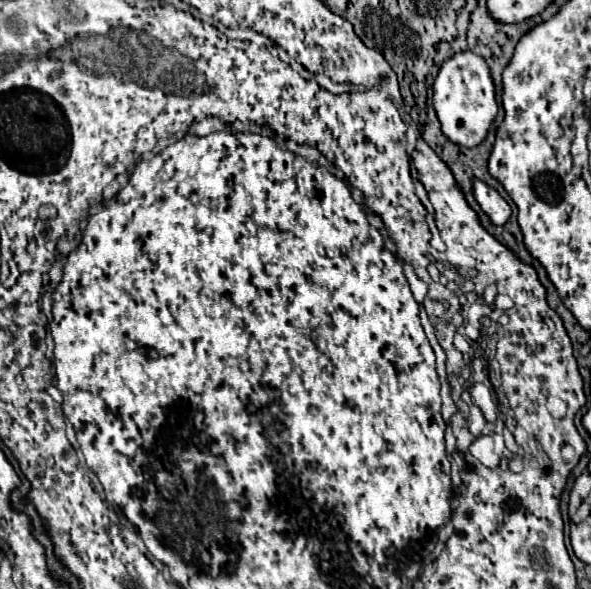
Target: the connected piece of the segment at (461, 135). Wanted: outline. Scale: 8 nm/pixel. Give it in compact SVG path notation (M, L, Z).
M461 52L449 58L433 84L433 106L437 118L441 122L441 132L459 146L473 148L479 146L495 116L497 116L497 102L495 102L495 86L491 80L491 72L487 64L479 64L479 56L473 52Z

